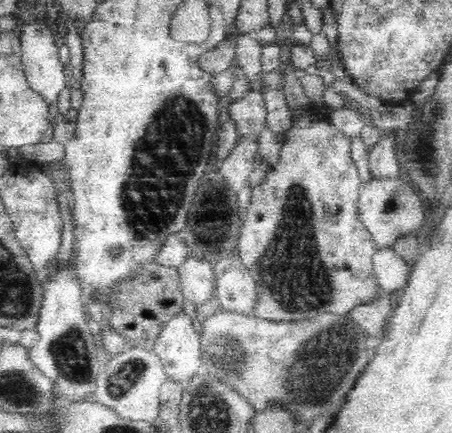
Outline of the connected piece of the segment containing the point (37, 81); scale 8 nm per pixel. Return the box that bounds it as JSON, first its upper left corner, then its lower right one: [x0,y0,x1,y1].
[21,21,65,105]

